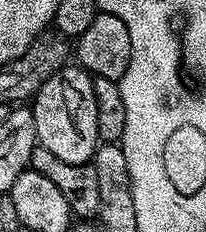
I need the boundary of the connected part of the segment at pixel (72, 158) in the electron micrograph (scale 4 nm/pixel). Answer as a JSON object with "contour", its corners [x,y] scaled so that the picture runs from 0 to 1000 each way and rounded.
{"contour":[[[335,272],[286,297],[180,392],[146,453],[165,496],[175,603],[189,638],[282,668],[320,703],[432,707],[466,672],[476,612],[476,461],[456,444],[447,332],[413,297]]]}

